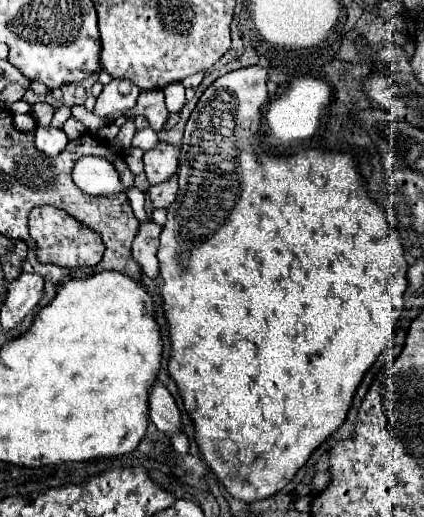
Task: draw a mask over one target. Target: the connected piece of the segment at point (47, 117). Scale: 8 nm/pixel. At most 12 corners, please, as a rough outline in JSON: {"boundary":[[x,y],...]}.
{"boundary":[[36,103],[31,113],[40,127],[51,123],[56,109]]}

